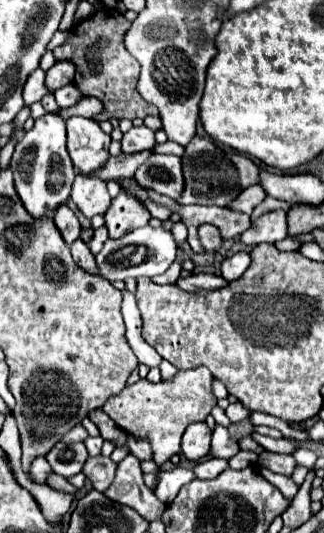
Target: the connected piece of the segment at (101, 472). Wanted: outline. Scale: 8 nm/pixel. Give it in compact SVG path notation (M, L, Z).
M92 457L86 461L82 473L92 481L96 491L106 491L114 481L114 461L108 457Z

